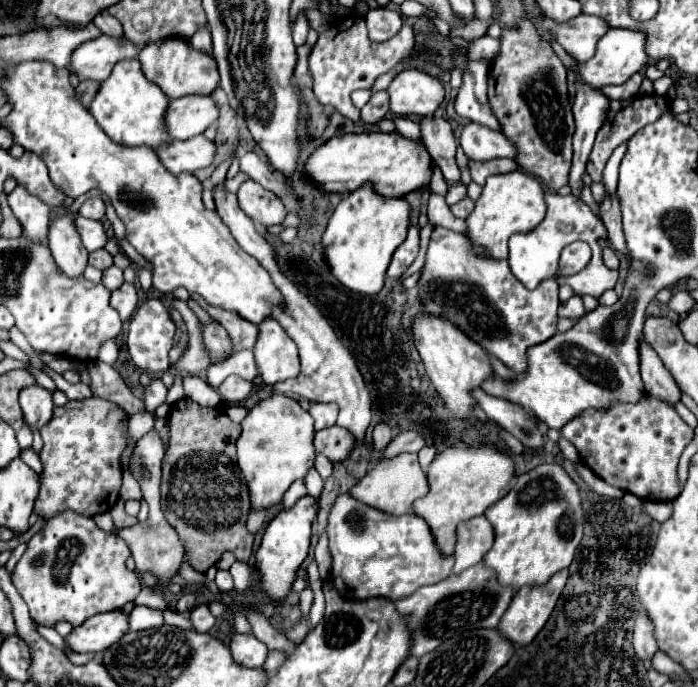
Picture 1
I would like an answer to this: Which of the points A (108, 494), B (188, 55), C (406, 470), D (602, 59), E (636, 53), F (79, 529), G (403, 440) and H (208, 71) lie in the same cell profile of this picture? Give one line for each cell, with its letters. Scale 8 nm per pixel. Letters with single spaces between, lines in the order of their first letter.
A
B H
C
D E
F
G

